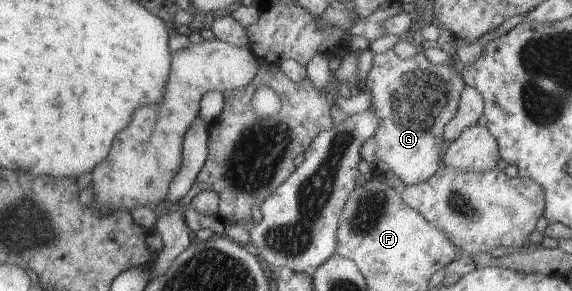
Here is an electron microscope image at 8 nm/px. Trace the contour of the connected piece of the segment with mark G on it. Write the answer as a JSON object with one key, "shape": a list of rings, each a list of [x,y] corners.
{"shape":[[[393,49],[375,53],[362,87],[371,91],[370,111],[376,113],[380,123],[375,134],[362,144],[361,158],[378,174],[391,172],[391,176],[399,176],[406,186],[427,182],[437,172],[444,130],[457,112],[465,86],[453,67],[432,64],[422,50],[405,59]]]}

